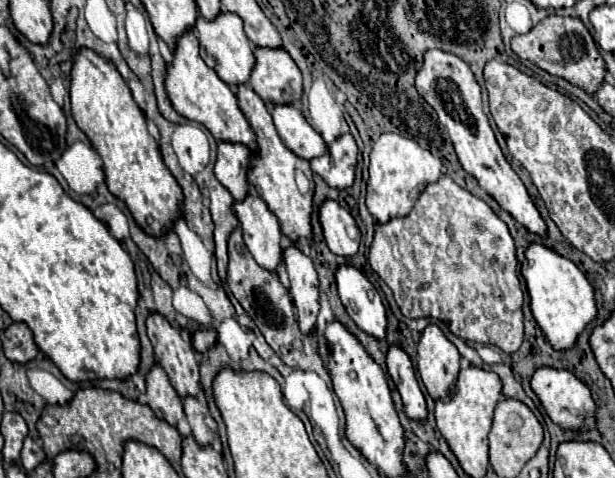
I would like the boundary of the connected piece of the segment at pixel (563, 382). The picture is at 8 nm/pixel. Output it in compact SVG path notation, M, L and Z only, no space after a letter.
M541 366L531 376L531 388L541 400L541 406L545 408L547 416L559 424L561 428L579 430L579 428L593 428L593 416L595 416L595 404L591 400L589 388L575 378L569 370L557 370L551 366Z

